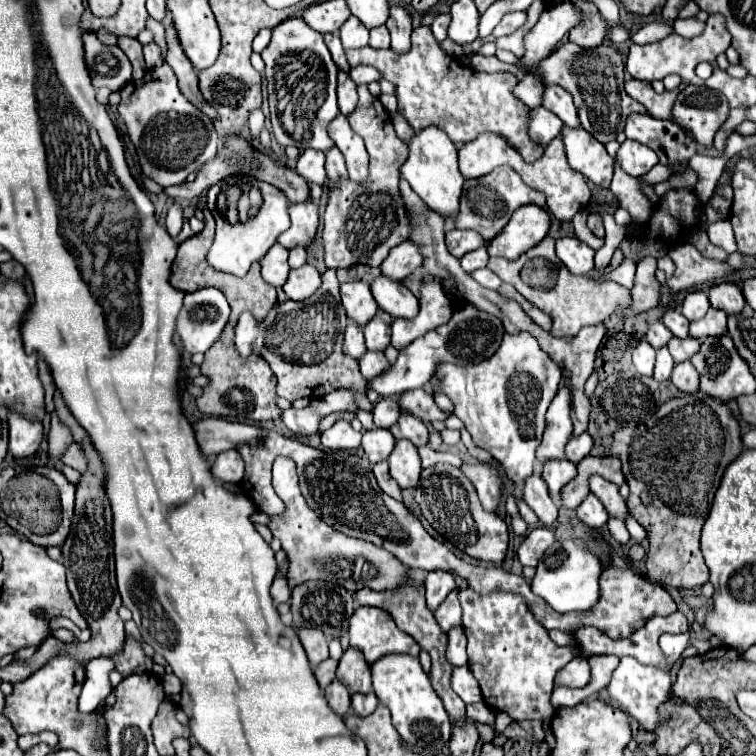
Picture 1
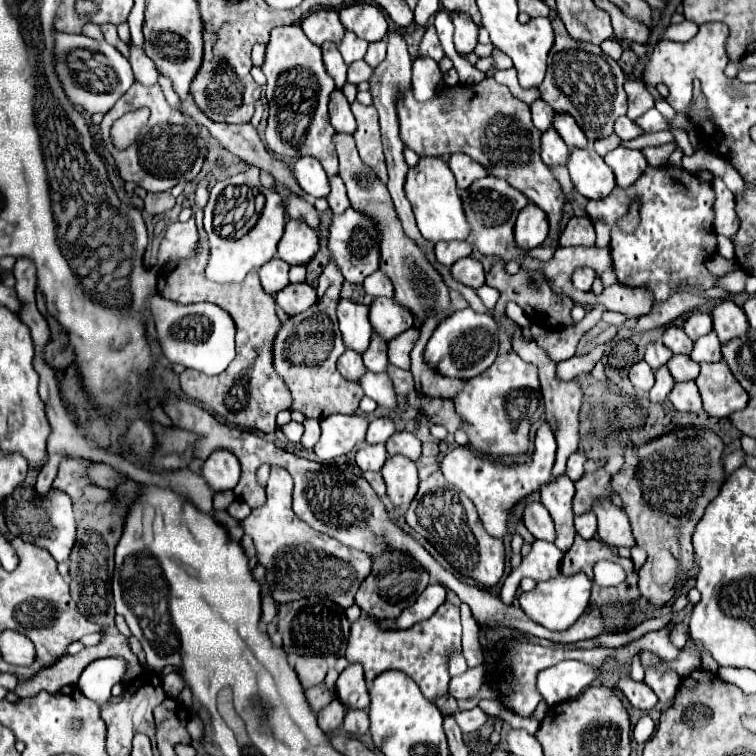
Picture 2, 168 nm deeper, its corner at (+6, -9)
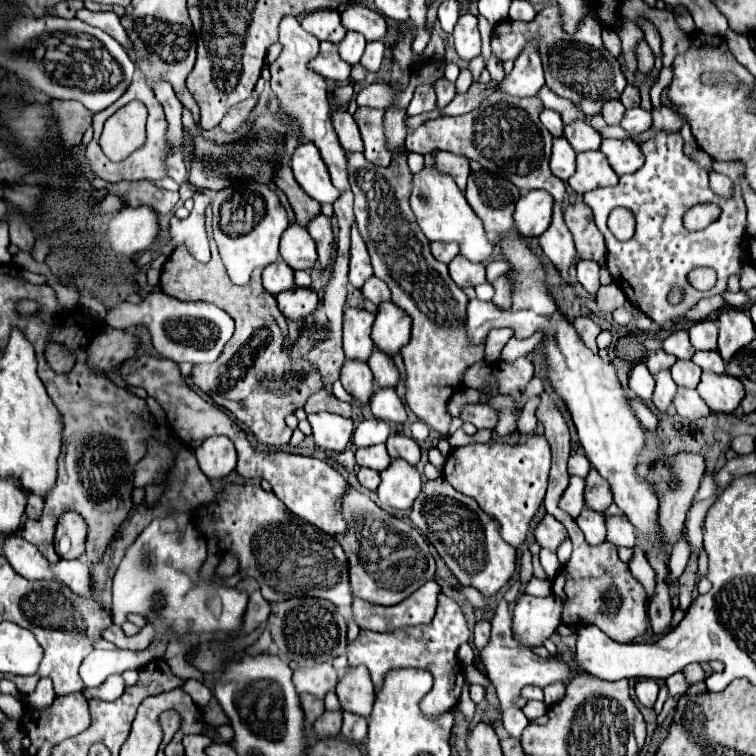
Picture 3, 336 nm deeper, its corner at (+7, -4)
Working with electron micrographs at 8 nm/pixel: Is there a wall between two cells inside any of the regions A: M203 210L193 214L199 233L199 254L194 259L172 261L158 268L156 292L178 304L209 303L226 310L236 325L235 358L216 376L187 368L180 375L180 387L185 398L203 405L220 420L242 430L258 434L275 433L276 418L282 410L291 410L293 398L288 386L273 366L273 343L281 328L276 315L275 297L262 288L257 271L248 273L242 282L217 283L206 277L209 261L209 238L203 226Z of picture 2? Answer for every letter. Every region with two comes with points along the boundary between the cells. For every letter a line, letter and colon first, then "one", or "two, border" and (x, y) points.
A: one

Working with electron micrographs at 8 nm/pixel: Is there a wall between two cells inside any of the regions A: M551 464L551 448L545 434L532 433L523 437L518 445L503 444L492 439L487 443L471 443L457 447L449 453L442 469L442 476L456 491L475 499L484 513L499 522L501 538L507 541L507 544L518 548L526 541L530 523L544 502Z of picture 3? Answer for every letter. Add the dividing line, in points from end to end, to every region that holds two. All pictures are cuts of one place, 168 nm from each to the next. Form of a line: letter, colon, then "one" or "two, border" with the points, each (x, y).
A: one

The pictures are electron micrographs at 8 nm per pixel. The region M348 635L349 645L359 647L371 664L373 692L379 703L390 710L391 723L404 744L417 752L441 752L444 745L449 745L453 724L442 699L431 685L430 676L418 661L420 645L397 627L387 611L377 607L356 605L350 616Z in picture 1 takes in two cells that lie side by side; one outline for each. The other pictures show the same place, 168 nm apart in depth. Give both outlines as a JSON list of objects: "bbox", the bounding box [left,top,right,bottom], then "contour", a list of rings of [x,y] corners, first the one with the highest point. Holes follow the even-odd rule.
[{"bbox":[349,605,421,664],"contour":[[[356,605],[349,620],[350,646],[359,647],[369,664],[389,653],[404,653],[418,658],[421,647],[397,627],[387,611]]]},{"bbox":[371,653,451,752],"contour":[[[389,653],[371,664],[373,692],[379,703],[391,713],[391,723],[404,740],[404,744],[417,752],[441,752],[451,739],[450,716],[442,699],[431,685],[430,676],[422,669],[419,659],[404,653]]]}]

